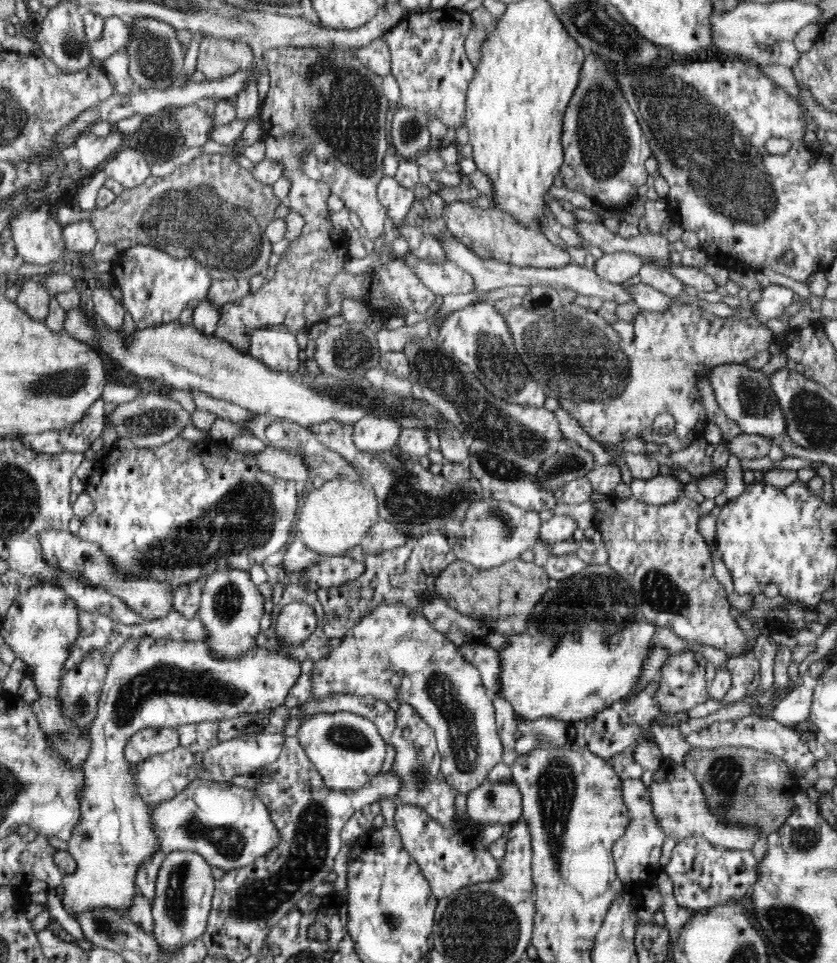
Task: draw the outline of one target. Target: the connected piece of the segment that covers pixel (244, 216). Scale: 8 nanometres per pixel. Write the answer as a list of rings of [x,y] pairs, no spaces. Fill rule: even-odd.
[[[214,153],[205,154],[204,156],[196,158],[196,160],[190,161],[187,165],[180,166],[180,168],[174,170],[174,172],[167,177],[158,177],[150,174],[149,177],[138,186],[124,189],[108,206],[94,210],[89,220],[96,230],[97,240],[101,243],[114,245],[119,240],[126,238],[126,240],[131,240],[133,244],[146,244],[156,247],[161,251],[166,251],[174,258],[183,259],[192,257],[196,262],[200,262],[208,271],[212,281],[238,279],[238,276],[240,276],[240,279],[248,280],[252,278],[252,276],[256,276],[256,274],[269,272],[268,260],[270,260],[270,254],[272,254],[272,241],[266,236],[266,232],[270,222],[275,220],[274,214],[276,214],[276,208],[278,208],[280,204],[288,205],[288,196],[283,200],[283,203],[280,202],[278,197],[274,195],[274,188],[272,185],[258,181],[257,178],[254,178],[254,175],[250,173],[250,170],[247,170],[238,164],[238,162],[234,161],[232,155]],[[182,200],[186,200],[186,204],[188,204],[186,210],[182,208]]]

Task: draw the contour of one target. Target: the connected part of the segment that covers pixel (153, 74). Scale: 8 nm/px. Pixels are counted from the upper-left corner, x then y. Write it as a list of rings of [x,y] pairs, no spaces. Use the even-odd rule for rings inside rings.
[[[129,18],[132,30],[124,50],[129,58],[129,74],[135,87],[165,90],[173,86],[176,78],[184,72],[186,49],[178,42],[176,29],[154,18]]]

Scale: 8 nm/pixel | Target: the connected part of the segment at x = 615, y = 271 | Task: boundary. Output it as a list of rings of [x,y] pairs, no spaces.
[[[616,251],[603,254],[595,260],[593,270],[602,278],[614,284],[623,284],[628,278],[639,274],[643,259],[632,252]]]

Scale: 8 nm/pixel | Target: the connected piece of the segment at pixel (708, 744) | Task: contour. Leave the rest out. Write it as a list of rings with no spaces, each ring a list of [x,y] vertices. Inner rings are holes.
[[[759,714],[746,716],[740,720],[728,720],[721,723],[712,723],[710,726],[700,729],[685,736],[688,744],[698,749],[717,749],[718,747],[746,746],[761,749],[783,758],[786,763],[797,770],[800,776],[808,772],[812,766],[816,766],[816,758],[810,751],[806,740],[800,737],[800,733],[794,728],[781,725],[772,717],[764,717]]]

